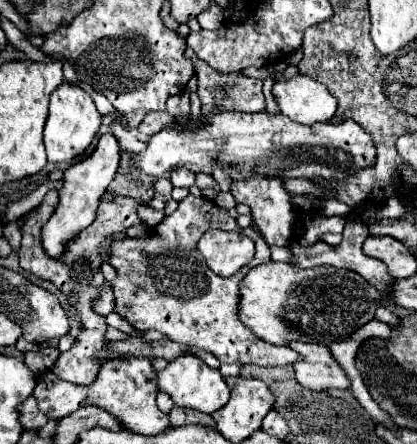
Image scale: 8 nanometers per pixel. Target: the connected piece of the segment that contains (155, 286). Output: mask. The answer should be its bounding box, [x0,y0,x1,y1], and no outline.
[108,194,300,366]

